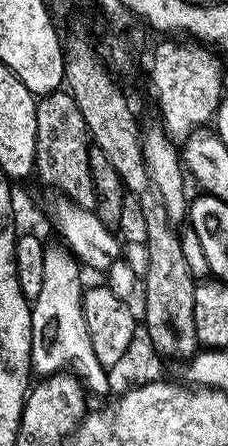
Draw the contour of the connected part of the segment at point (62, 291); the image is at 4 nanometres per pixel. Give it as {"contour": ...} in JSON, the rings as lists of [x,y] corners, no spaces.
{"contour":[[[45,246],[46,266],[44,276],[42,276],[42,290],[30,303],[32,308],[32,370],[37,376],[40,374],[40,377],[71,372],[93,396],[94,394],[104,395],[108,391],[109,372],[98,361],[98,357],[94,357],[94,345],[90,345],[90,333],[86,329],[86,317],[84,316],[86,287],[85,284],[80,284],[82,267],[67,246],[59,246]]]}

